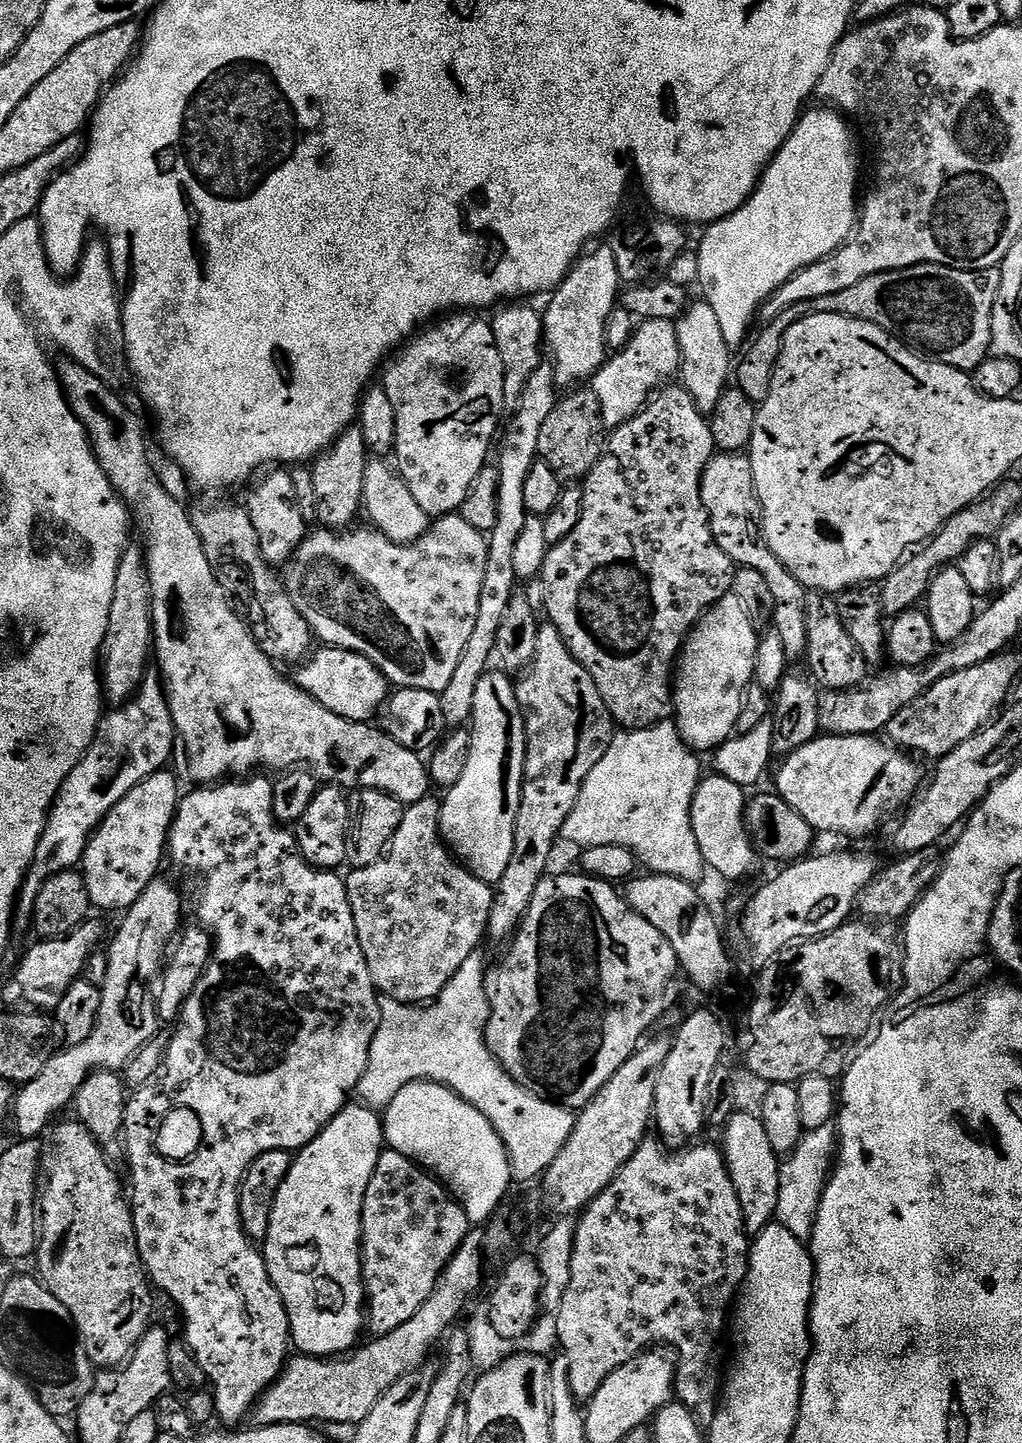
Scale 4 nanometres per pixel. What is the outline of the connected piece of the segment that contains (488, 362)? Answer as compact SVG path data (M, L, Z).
M456 310L429 323L423 330L417 331L382 368L382 386L386 394L390 394L390 406L394 406L394 464L410 494L414 494L414 502L418 502L430 518L459 513L462 502L466 502L466 494L470 494L470 486L474 486L474 478L478 478L480 471L489 463L488 447L491 444L493 447L506 412L502 358L498 358L491 323L480 316L483 315Z

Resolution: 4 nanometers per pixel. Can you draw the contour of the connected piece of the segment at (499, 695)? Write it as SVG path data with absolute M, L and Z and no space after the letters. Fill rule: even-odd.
M489 670L478 682L470 731L472 745L466 770L442 796L440 839L469 872L495 886L506 874L506 866L510 866L514 854L514 830L522 802L528 745L524 719L516 701L516 685L505 673Z

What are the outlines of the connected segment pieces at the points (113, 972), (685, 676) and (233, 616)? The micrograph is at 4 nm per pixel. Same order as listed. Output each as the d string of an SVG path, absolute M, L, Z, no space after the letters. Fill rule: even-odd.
M163 878L154 879L150 886L146 886L142 898L138 898L138 902L134 902L134 906L123 913L122 919L124 921L112 945L110 940L106 948L108 965L104 983L99 985L102 1006L98 1006L96 1028L90 1038L86 1038L86 1042L69 1044L63 1049L65 1052L57 1050L42 1072L19 1089L10 1117L10 1124L16 1127L17 1137L25 1140L43 1137L57 1119L55 1116L67 1104L69 1107L75 1101L88 1076L93 1072L119 1073L127 1069L134 1054L138 1054L138 1050L142 1050L142 1046L153 1039L158 1025L158 1012L153 1005L151 1008L143 1004L144 996L140 993L139 984L143 980L155 981L161 975L166 949L181 931L180 892ZM128 996L133 1000L132 1008L128 1008Z
M733 594L722 597L718 603L712 605L688 633L674 664L672 708L675 726L689 748L715 750L735 733L743 688L754 680L752 671L756 661L757 643L758 628L749 618L743 602Z
M71 358L61 359L61 364L55 365L56 375L60 377L60 389L64 392L65 398L68 399L70 410L78 418L78 422L82 422L82 426L86 430L88 440L92 443L92 449L96 455L96 461L102 466L102 470L106 474L108 481L112 483L113 490L119 494L123 500L125 508L128 509L131 519L140 527L140 536L144 555L148 562L148 577L150 578L150 594L152 595L152 639L154 641L154 660L160 663L158 675L164 685L164 695L168 697L168 705L170 706L170 714L174 718L174 726L179 743L182 745L182 752L188 755L188 772L197 781L200 786L211 786L217 782L223 782L229 778L240 778L245 774L255 773L257 770L268 770L264 768L284 768L280 770L296 770L303 766L311 771L317 781L323 782L328 786L339 786L345 790L378 790L385 792L394 797L398 803L402 805L413 804L418 802L424 796L429 795L428 788L428 768L423 764L421 753L410 750L406 746L402 746L398 742L394 742L394 738L387 736L379 727L373 726L368 722L359 720L347 720L338 714L334 714L330 710L326 710L326 706L322 706L313 696L306 694L302 689L297 688L291 679L288 680L284 676L279 676L276 673L277 665L267 654L260 649L258 642L252 637L252 631L248 629L248 625L244 623L243 616L234 607L233 601L230 599L227 592L218 582L218 578L214 574L214 570L210 566L210 558L206 558L206 550L202 546L202 538L198 538L198 530L194 530L194 522L192 521L189 509L183 508L170 493L164 489L162 481L156 477L156 472L152 469L152 460L148 457L148 440L144 437L144 424L124 405L124 400L103 380L103 375L94 373L86 366L76 363Z

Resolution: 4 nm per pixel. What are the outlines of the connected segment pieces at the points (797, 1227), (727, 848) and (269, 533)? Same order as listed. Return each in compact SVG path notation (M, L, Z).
M832 1124L809 1128L798 1142L798 1146L788 1153L780 1165L778 1178L778 1210L776 1220L794 1234L794 1238L811 1241L812 1227L816 1225L816 1215L824 1187L834 1167L834 1153L838 1148L838 1132Z
M719 774L705 775L691 803L691 828L706 866L719 871L729 882L750 875L756 868L758 853L744 822L746 792Z
M276 466L265 471L251 488L252 493L248 496L246 507L250 522L254 522L254 530L258 534L258 546L262 546L262 554L268 564L283 566L292 559L306 535L306 523L302 515L298 514L298 494L294 490L294 478L287 467Z

